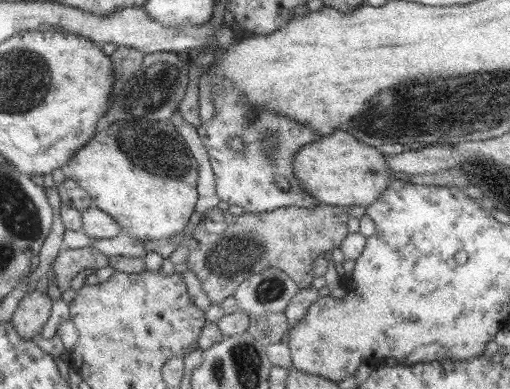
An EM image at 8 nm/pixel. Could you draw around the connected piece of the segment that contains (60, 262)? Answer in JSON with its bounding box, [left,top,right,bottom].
[50,245,108,292]

